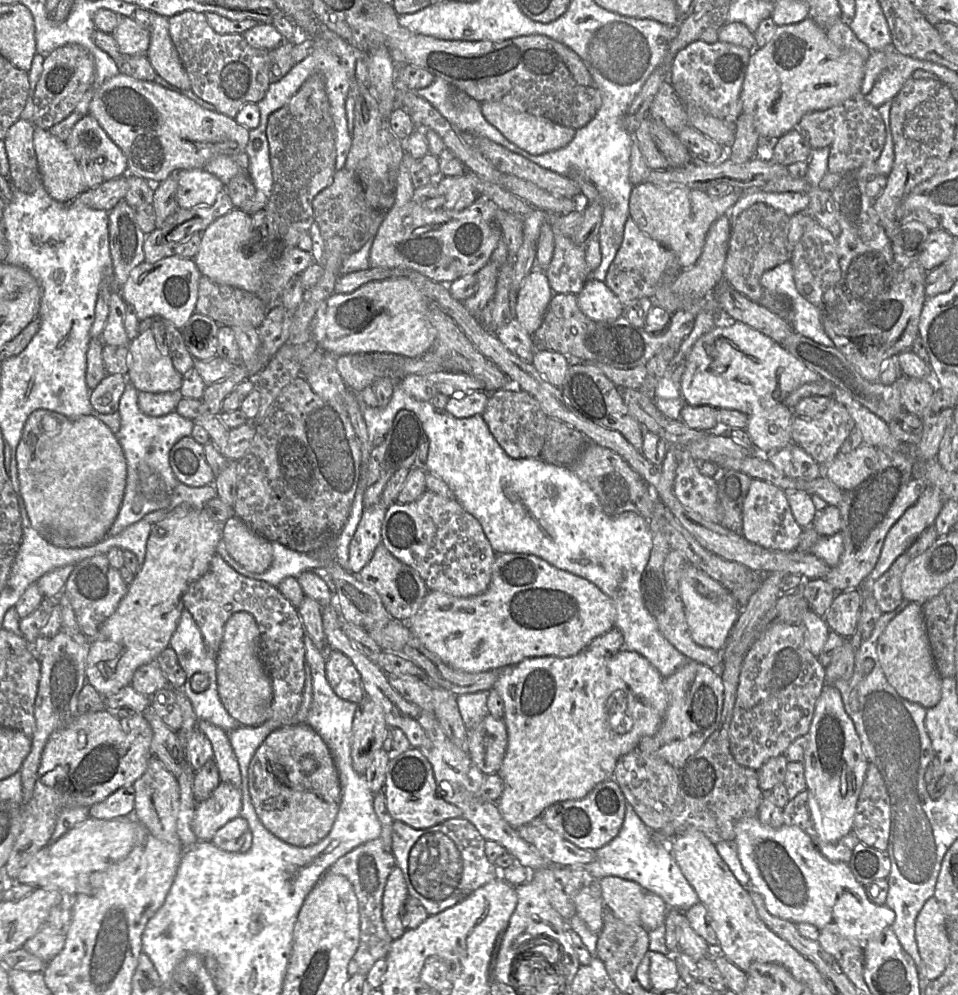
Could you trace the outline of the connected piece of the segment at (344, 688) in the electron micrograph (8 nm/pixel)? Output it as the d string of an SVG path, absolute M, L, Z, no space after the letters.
M327 650L325 673L330 687L341 699L359 704L366 697L359 672L342 652Z

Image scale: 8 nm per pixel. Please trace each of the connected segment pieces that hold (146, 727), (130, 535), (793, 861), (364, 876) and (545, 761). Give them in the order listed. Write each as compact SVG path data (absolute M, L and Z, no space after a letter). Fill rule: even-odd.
M106 709L79 714L71 724L51 734L42 752L33 796L21 806L21 832L5 864L11 882L15 882L20 871L32 857L49 844L61 810L77 806L91 807L106 799L117 789L133 785L145 773L152 756L150 749L152 738L152 727L142 713L118 717Z
M142 518L117 535L107 535L103 541L81 547L82 552L95 552L95 556L105 555L114 546L121 546L120 549L133 552L141 566L145 560L147 542L153 526Z
M758 817L745 818L735 826L733 842L741 865L749 876L750 884L762 895L767 910L773 916L794 924L812 924L819 931L827 930L860 944L865 944L885 928L892 926L895 912L886 904L873 903L866 892L866 887L853 876L849 863L834 863L827 860L800 828L783 824L774 829L762 824Z
M379 837L349 851L326 871L345 876L351 883L358 902L359 943L347 966L349 977L354 974L366 976L374 963L386 958L390 950L393 939L388 934L382 919L382 897L388 876L395 866L393 853L384 848Z
M584 649L576 655L566 658L545 656L524 659L516 665L499 670L498 680L492 690L495 690L503 700L503 721L508 733L506 753L497 772L504 785L497 806L505 821L514 828L526 826L539 817L544 809L555 803L585 797L598 783L613 778L618 759L635 749L643 737L651 736L659 729L668 707L663 676L645 657L628 650L620 650L615 654L602 656Z

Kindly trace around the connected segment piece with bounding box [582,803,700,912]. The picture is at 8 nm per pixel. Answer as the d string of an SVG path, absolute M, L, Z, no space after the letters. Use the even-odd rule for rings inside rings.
M629 803L626 805L624 821L617 836L594 852L594 861L582 867L589 874L589 879L599 880L606 876L616 876L634 881L645 891L660 896L670 909L682 912L700 902L667 843L655 838L655 834L643 823Z

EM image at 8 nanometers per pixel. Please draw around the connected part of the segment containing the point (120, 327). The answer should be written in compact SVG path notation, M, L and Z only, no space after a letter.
M113 290L109 298L108 317L100 337L104 345L129 345L131 340L124 328L126 305L119 291Z

